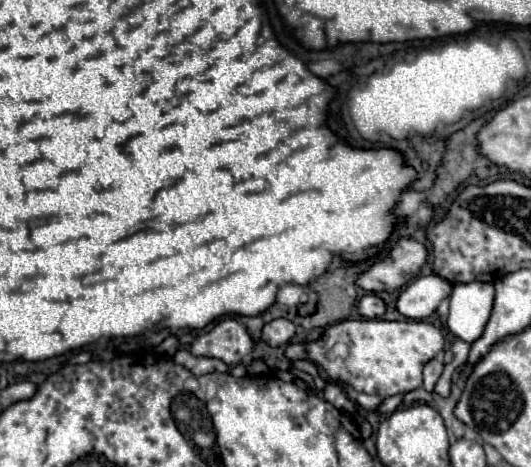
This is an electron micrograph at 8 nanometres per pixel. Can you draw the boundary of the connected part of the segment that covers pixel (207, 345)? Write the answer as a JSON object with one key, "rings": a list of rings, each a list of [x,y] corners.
{"rings":[[[233,318],[221,320],[213,330],[201,334],[191,344],[191,354],[219,358],[229,366],[235,366],[253,352],[253,340],[247,328]]]}

